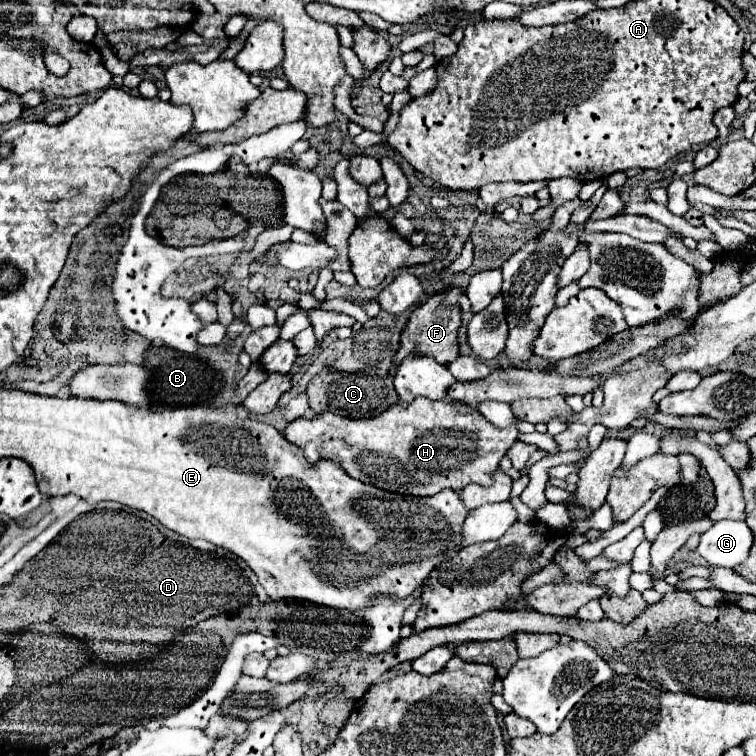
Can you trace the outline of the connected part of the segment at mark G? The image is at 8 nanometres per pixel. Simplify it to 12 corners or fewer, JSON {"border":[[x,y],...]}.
{"border":[[720,520],[694,552],[708,564],[734,568],[746,560],[746,522]]}

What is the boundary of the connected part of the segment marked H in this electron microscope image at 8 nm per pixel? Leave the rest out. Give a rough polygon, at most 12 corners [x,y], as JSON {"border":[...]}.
{"border":[[462,402],[300,416],[284,438],[360,482],[494,484],[520,432]]}

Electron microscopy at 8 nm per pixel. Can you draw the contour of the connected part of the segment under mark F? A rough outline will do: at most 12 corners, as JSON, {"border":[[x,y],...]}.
{"border":[[462,288],[432,294],[402,332],[394,364],[410,354],[458,356]]}

